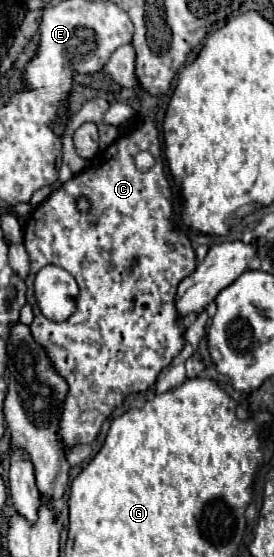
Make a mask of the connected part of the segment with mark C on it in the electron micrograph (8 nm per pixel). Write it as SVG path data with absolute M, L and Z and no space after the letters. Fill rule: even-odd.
M142 118L142 124L138 128L134 128L130 134L124 134L120 138L116 138L104 152L100 152L90 164L86 170L82 170L80 174L76 174L74 178L70 178L66 184L62 184L58 190L54 190L32 214L32 218L28 220L28 226L26 226L26 234L24 234L24 246L28 250L28 256L30 256L30 274L26 278L26 284L28 284L28 304L32 306L32 312L34 312L34 322L30 324L30 332L34 336L34 340L48 352L48 358L52 360L52 366L56 368L56 372L60 372L60 376L64 376L64 380L68 382L68 396L64 400L64 408L62 408L62 416L60 416L60 444L64 444L64 450L72 450L74 446L80 446L80 444L92 444L102 428L102 422L110 416L110 412L122 404L122 400L126 398L124 394L134 394L134 388L136 392L144 392L148 390L156 376L160 374L160 370L164 366L170 366L172 358L176 358L180 354L180 350L184 348L186 340L184 340L184 330L182 330L182 316L178 314L176 310L176 288L180 284L180 280L184 280L186 276L190 276L196 268L196 254L192 250L192 244L188 240L188 236L174 228L174 206L172 206L172 190L170 190L170 184L168 184L168 178L166 178L166 172L164 172L164 162L162 162L162 146L160 146L160 134L158 134L158 128L156 128L156 122L150 120L150 118ZM140 150L148 150L152 152L156 164L148 170L148 172L138 172L136 166L134 166L134 156L140 152ZM80 198L86 198L90 200L90 210L88 212L80 212L78 210L78 200ZM90 222L96 222L96 228L90 228ZM46 264L56 264L64 270L68 270L78 286L80 286L80 294L78 294L78 302L76 302L76 312L64 320L64 322L52 322L48 318L44 318L40 314L40 308L34 306L34 290L32 290L32 284L34 284L34 276L40 268L44 268Z

